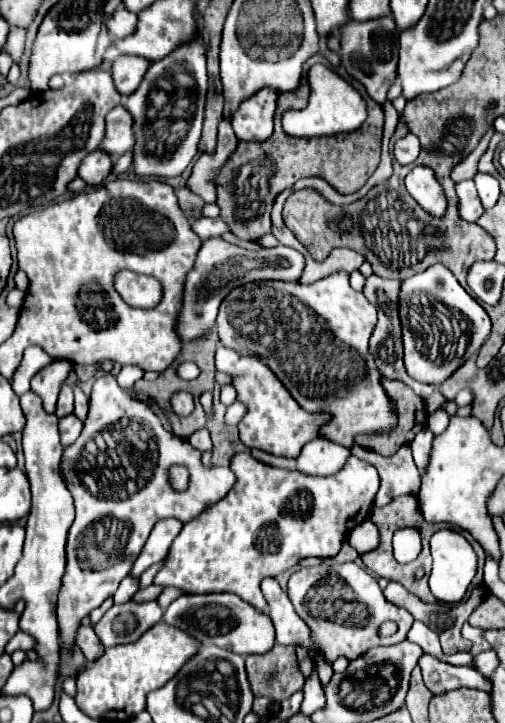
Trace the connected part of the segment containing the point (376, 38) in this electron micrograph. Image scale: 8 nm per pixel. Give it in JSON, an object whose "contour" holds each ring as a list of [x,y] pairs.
{"contour":[[[379,17],[373,21],[351,21],[341,29],[341,57],[343,67],[363,83],[369,97],[377,103],[385,103],[387,89],[395,81],[397,71],[397,49],[399,49],[399,31],[393,17]]]}

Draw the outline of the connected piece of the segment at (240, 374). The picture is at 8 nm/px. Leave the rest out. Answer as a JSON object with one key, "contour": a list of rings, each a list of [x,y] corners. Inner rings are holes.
{"contour":[[[219,347],[215,359],[217,369],[233,379],[233,385],[239,393],[237,399],[249,407],[249,413],[239,423],[239,437],[245,447],[261,449],[279,457],[297,457],[303,445],[319,437],[321,427],[331,421],[329,413],[309,413],[301,409],[291,393],[283,387],[283,383],[275,377],[275,373],[255,357],[245,357],[233,349]]]}

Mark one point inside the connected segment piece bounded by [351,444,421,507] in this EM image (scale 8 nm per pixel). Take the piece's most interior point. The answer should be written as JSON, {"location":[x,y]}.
{"location":[399,476]}

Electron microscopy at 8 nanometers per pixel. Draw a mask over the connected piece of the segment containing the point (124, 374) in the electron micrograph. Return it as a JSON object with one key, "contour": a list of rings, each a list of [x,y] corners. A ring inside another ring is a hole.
{"contour":[[[125,365],[121,369],[121,373],[117,375],[117,383],[121,385],[121,389],[127,391],[129,387],[135,385],[135,381],[143,379],[143,375],[145,375],[145,371],[141,367],[137,367],[137,365]]]}

